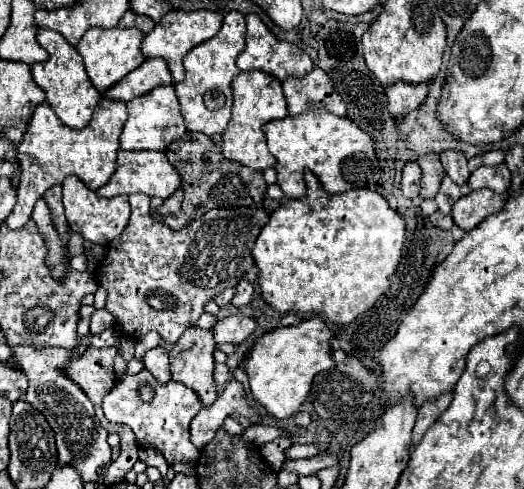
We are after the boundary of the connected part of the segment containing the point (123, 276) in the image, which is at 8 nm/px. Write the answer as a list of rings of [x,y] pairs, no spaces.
[[[143,193],[129,195],[129,203],[131,203],[131,219],[129,219],[129,225],[125,227],[125,231],[123,231],[119,237],[115,237],[115,241],[109,243],[109,245],[111,245],[111,247],[107,249],[109,253],[107,253],[107,257],[97,265],[95,277],[97,277],[99,285],[107,289],[107,311],[113,313],[113,317],[117,319],[119,329],[121,329],[123,335],[133,337],[133,339],[141,339],[141,337],[143,337],[145,333],[149,333],[149,331],[159,331],[161,337],[163,337],[167,343],[175,343],[175,341],[183,335],[185,329],[189,329],[189,327],[195,325],[195,321],[197,321],[199,315],[203,313],[203,307],[205,307],[207,301],[211,301],[219,291],[223,291],[223,289],[227,289],[227,287],[235,287],[235,285],[239,283],[239,279],[241,279],[247,271],[251,271],[251,269],[255,267],[255,261],[253,261],[253,257],[251,257],[251,249],[253,249],[255,237],[261,233],[263,225],[269,221],[269,211],[259,209],[259,207],[251,207],[251,209],[211,209],[211,211],[207,211],[201,219],[197,219],[197,221],[191,223],[191,225],[187,225],[185,229],[173,231],[173,229],[169,229],[167,225],[163,225],[161,221],[157,221],[157,219],[151,217],[151,213],[149,213],[149,197],[147,197],[147,195],[143,195]]]

